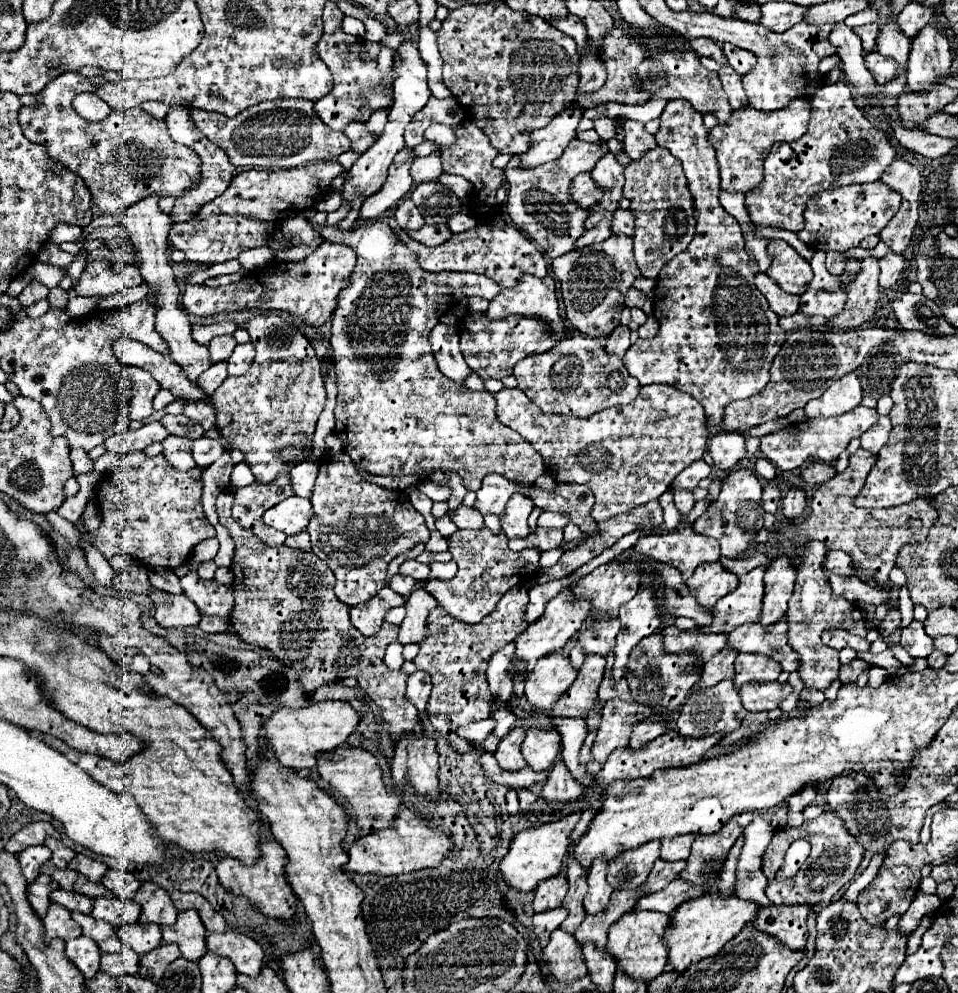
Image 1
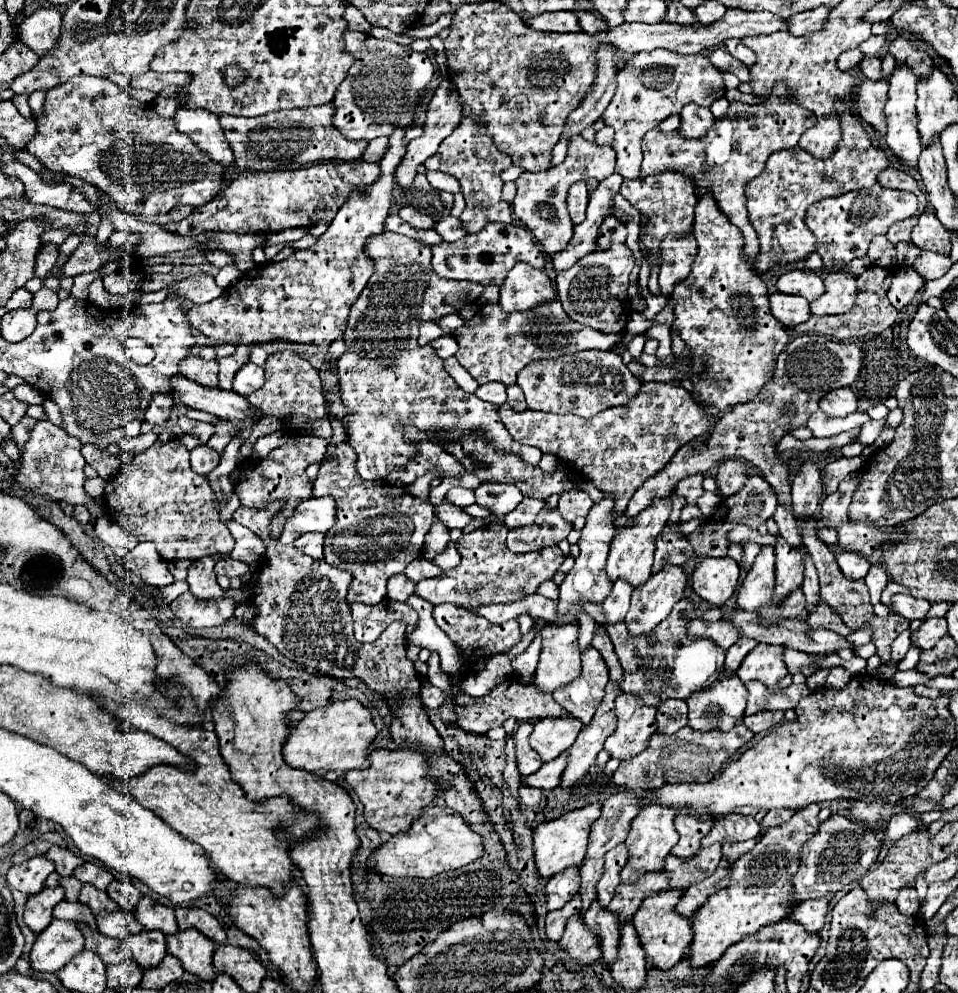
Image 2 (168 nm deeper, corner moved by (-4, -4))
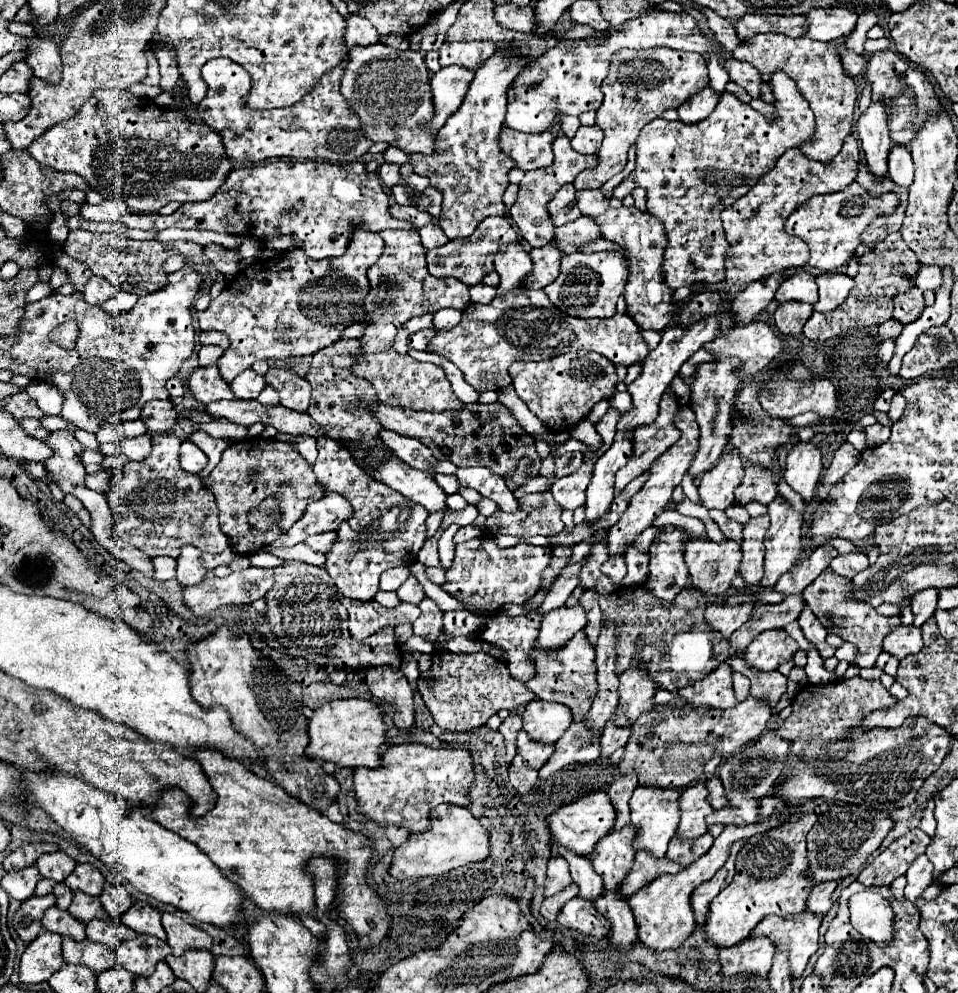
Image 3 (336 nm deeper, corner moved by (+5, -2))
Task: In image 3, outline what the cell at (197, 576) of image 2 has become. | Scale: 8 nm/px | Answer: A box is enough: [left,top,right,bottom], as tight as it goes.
[176,547,234,587]

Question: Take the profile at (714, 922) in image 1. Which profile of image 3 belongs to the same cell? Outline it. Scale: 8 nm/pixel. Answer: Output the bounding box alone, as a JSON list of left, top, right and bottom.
[704,813,816,949]

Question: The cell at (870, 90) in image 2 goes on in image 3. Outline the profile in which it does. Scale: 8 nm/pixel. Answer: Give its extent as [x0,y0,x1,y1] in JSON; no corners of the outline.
[856,101,892,177]

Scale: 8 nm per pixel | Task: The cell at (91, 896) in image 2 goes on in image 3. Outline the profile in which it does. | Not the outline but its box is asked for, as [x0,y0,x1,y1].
[68,891,110,923]

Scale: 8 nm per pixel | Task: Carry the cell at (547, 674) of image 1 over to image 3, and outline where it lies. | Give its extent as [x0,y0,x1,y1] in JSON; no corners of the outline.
[536,605,586,651]

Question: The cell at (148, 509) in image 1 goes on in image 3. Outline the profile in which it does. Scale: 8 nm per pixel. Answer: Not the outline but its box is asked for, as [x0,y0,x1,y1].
[106,433,230,557]

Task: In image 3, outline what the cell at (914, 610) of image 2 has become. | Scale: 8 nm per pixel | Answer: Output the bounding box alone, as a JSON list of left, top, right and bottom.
[910,591,938,627]

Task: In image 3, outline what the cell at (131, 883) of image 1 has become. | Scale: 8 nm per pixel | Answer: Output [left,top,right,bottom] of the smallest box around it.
[100,883,132,921]

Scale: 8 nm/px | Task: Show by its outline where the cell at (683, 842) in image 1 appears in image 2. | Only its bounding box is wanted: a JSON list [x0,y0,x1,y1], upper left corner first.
[673,809,713,859]

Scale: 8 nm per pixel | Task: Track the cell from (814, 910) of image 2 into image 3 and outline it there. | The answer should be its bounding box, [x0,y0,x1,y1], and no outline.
[806,881,836,915]

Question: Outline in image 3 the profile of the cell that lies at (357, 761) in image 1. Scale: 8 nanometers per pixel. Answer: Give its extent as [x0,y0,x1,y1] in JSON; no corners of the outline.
[354,743,474,833]

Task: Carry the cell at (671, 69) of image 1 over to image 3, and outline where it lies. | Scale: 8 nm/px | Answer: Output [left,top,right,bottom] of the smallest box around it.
[574,47,708,189]

